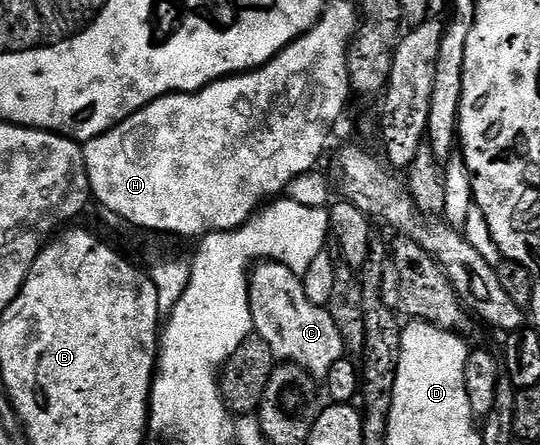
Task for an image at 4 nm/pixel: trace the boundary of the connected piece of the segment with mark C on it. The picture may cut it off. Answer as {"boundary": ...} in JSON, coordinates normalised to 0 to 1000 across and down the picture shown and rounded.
{"boundary":[[[491,584],[461,611],[459,665],[472,751],[500,778],[506,804],[543,816],[587,852],[607,843],[620,811],[639,804],[643,780],[619,717],[602,690],[581,685],[570,667],[557,620],[533,598]]]}

